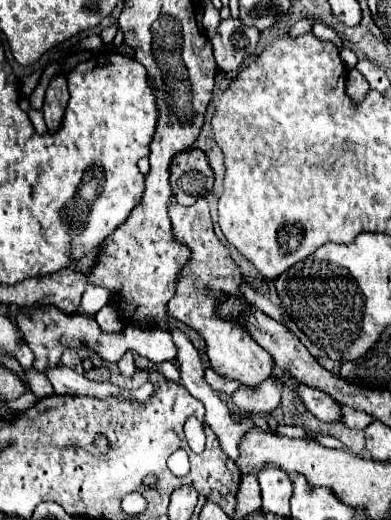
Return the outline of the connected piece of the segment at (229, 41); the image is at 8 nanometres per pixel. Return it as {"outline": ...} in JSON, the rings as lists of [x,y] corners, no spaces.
{"outline":[[[227,19],[219,23],[217,35],[211,39],[217,67],[223,73],[239,71],[245,59],[255,53],[259,41],[259,29],[243,25],[239,19]]]}

